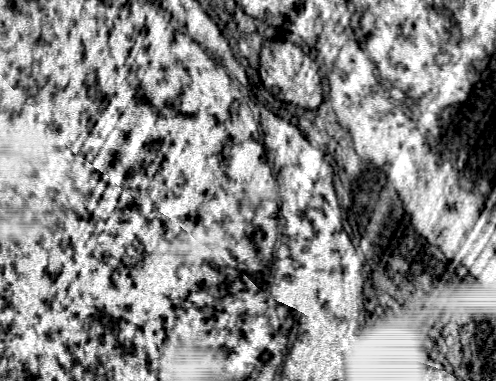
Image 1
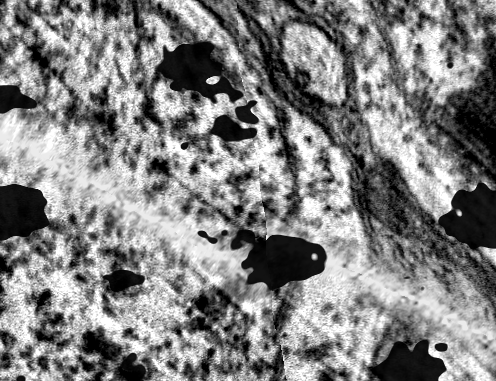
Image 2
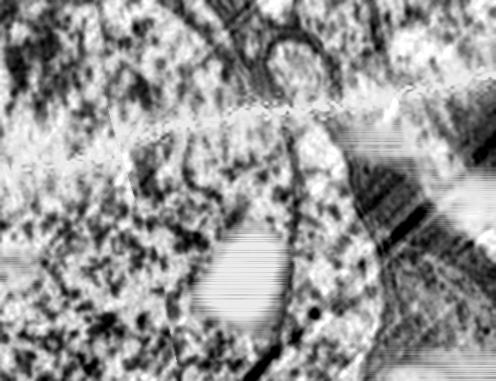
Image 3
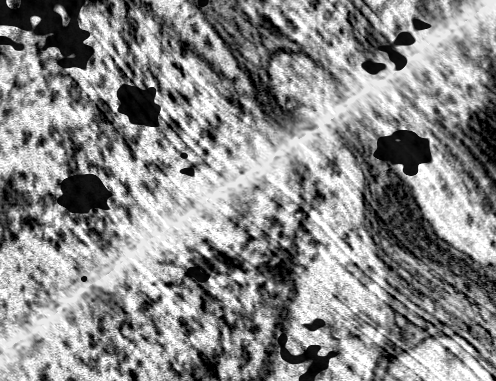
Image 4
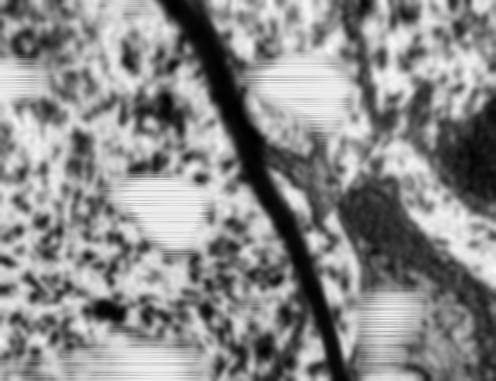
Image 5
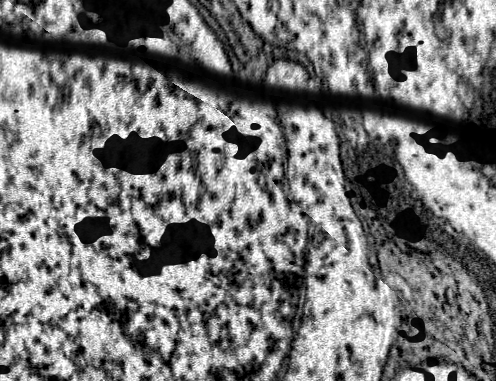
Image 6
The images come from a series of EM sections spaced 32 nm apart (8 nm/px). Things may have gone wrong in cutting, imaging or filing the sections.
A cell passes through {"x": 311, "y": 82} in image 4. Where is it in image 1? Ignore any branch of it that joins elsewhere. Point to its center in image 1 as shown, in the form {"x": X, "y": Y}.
{"x": 292, "y": 76}

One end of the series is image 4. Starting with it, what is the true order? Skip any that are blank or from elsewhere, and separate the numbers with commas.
4, 2, 1, 6, 5, 3

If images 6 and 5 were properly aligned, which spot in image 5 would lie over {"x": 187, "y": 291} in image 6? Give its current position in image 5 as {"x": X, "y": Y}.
{"x": 179, "y": 286}

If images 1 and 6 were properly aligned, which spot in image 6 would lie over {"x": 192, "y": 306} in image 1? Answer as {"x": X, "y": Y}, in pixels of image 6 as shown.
{"x": 202, "y": 297}

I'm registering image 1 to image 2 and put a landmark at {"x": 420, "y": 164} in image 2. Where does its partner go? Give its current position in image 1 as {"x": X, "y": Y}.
{"x": 417, "y": 174}

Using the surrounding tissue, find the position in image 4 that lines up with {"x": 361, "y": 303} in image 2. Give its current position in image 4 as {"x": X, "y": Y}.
{"x": 357, "y": 321}

